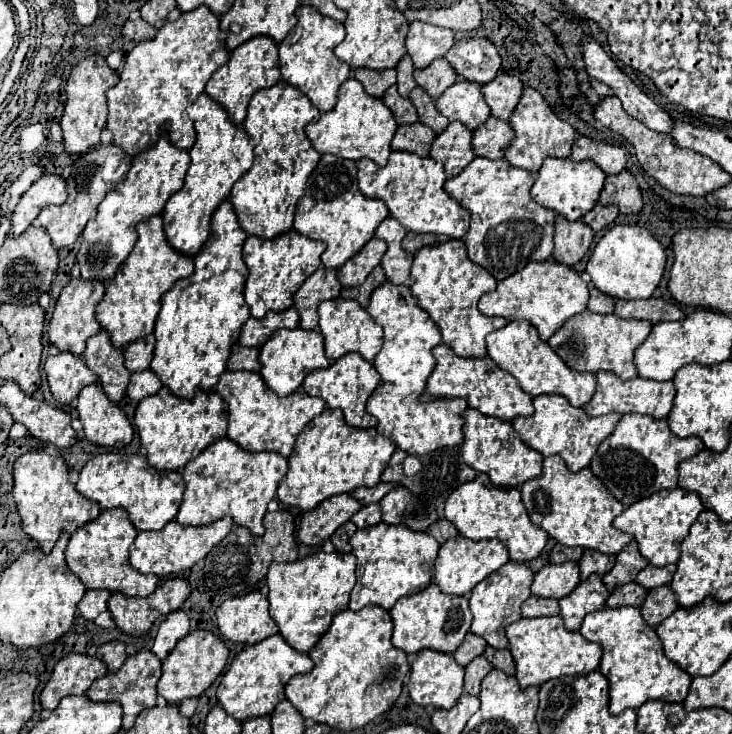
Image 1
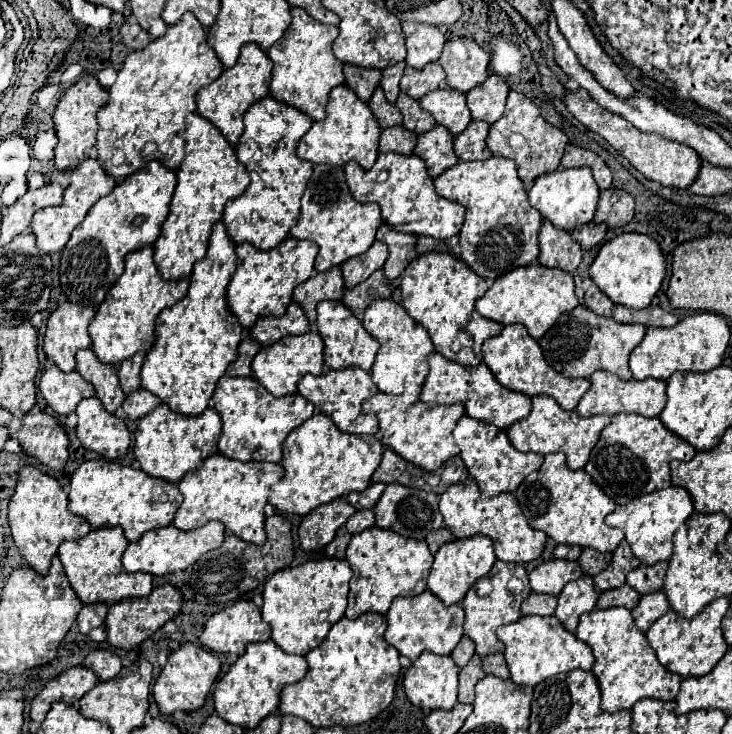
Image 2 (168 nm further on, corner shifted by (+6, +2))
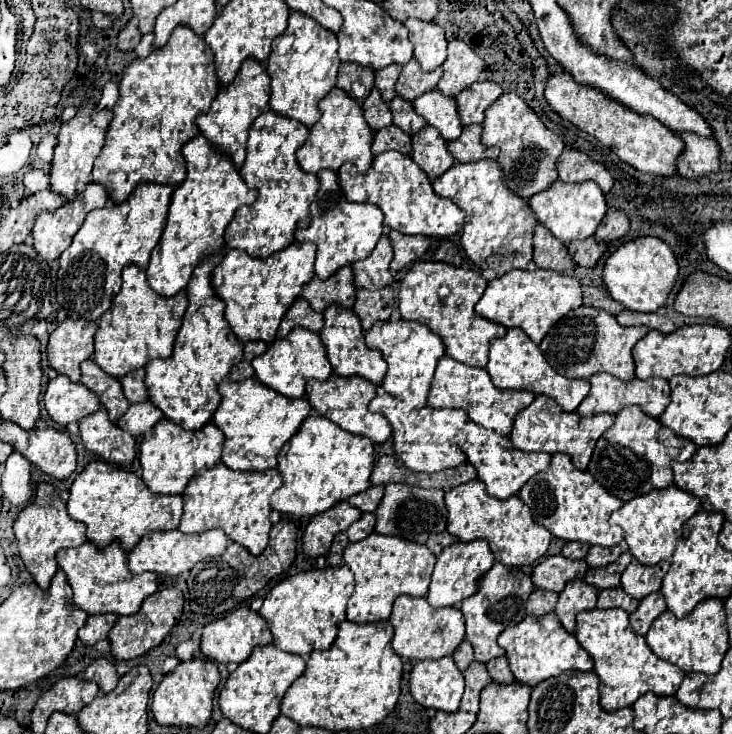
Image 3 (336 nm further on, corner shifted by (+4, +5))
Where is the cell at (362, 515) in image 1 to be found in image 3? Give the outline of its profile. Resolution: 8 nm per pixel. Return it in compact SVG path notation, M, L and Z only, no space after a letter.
M362 514L362 518L356 520L354 526L350 526L350 528L346 530L348 540L350 540L350 542L364 540L366 536L370 536L370 534L374 532L374 524L376 524L376 516L374 516L374 514Z

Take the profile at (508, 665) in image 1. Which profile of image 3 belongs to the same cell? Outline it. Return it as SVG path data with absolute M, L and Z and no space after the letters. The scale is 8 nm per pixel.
M506 656L490 660L486 664L486 668L488 668L488 672L490 672L490 676L492 676L494 682L498 682L498 684L510 684L510 682L514 682L514 676L512 676L512 672L508 668L508 658Z

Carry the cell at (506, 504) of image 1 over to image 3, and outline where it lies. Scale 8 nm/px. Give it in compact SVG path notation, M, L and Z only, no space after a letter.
M472 480L460 484L446 492L446 508L448 508L448 532L462 542L470 540L486 540L494 558L506 566L528 566L546 554L550 546L552 534L532 522L530 510L518 496L508 500L498 500L486 492L482 480Z

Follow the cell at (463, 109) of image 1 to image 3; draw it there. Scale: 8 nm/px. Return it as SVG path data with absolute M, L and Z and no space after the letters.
M438 90L418 96L414 102L416 114L420 114L430 126L434 126L446 142L452 142L460 136L462 124L452 96L444 96Z

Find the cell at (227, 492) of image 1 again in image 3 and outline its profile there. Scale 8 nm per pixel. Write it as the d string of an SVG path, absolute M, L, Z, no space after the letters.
M222 462L204 474L196 476L184 490L184 514L178 530L184 534L200 534L212 528L220 528L232 542L242 544L250 554L258 556L268 544L270 522L270 494L282 486L282 478L276 468L266 472L234 472Z

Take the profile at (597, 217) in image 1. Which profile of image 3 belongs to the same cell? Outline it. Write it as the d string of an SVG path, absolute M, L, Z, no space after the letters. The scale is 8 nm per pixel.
M594 238L574 240L574 242L568 244L568 252L570 252L572 260L574 260L578 266L594 268L596 262L600 260L600 256L606 252L606 244L596 242Z

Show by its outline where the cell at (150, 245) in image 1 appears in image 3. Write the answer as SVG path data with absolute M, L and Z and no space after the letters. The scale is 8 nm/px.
M132 264L126 266L122 270L122 290L98 322L94 362L106 374L122 378L132 370L144 368L150 360L168 358L172 354L174 338L186 306L188 298L184 290L172 298L162 298L148 286L148 278L142 268L136 268Z

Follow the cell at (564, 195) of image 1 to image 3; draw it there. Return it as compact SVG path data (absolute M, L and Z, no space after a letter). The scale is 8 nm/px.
M562 180L554 182L548 190L538 192L530 198L530 208L540 224L544 224L554 238L560 242L570 240L584 240L594 236L594 230L606 216L606 200L602 190L596 186L596 182L580 182L580 184L564 184Z

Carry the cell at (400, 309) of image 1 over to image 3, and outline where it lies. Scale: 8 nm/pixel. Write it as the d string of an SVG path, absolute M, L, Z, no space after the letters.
M406 320L378 322L374 328L366 332L366 346L378 350L388 364L382 388L388 394L412 404L414 408L424 408L436 364L444 356L444 344L438 338L438 334L434 334L432 330L428 330L418 322L406 322Z

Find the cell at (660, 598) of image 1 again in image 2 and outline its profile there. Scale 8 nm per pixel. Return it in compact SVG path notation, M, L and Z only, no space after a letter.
M656 591L656 593L648 593L648 595L644 595L640 599L636 609L632 611L632 617L634 617L640 631L648 631L648 627L658 617L662 617L668 609L670 609L670 605L668 605L666 595L662 591Z

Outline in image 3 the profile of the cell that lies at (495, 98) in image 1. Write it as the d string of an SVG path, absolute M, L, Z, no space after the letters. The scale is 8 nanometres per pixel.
M482 80L482 82L474 82L472 86L468 86L466 90L462 90L456 96L456 106L458 106L458 114L460 114L460 122L466 124L474 124L474 122L482 122L484 120L484 112L490 104L494 104L502 94L502 88L496 82L490 80Z

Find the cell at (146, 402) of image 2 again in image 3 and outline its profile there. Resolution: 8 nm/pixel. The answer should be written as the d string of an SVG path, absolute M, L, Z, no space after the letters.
M152 402L142 404L130 404L128 412L118 420L118 426L132 436L142 436L146 430L150 430L158 420L162 418L162 412L152 406Z

